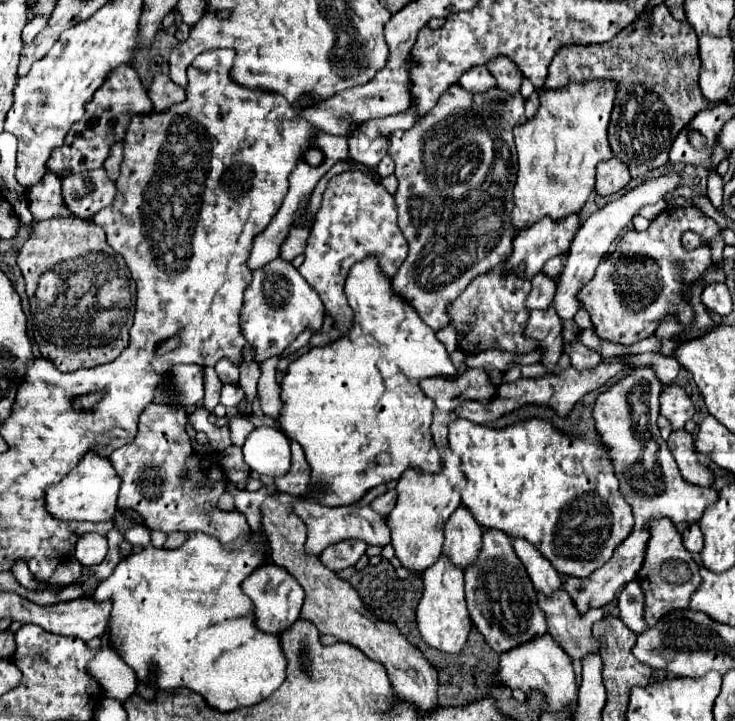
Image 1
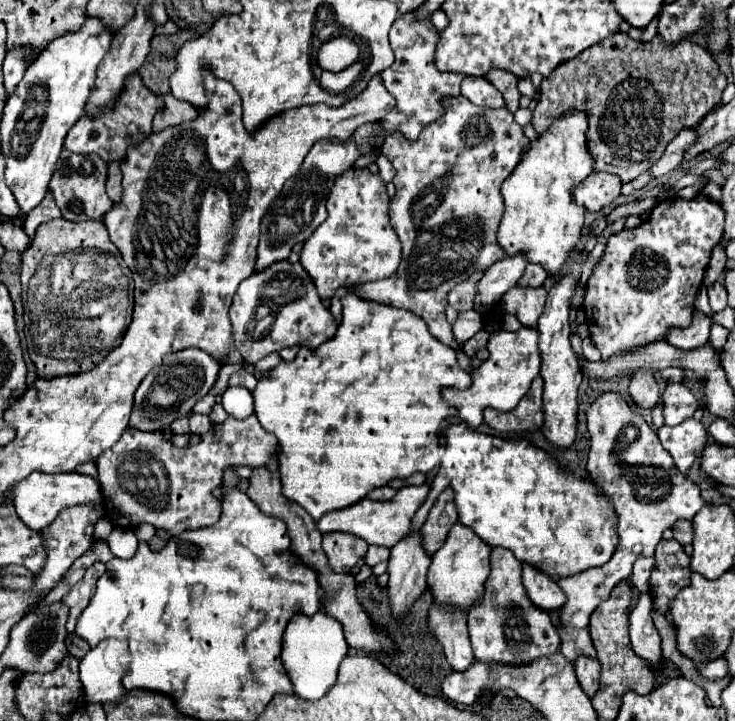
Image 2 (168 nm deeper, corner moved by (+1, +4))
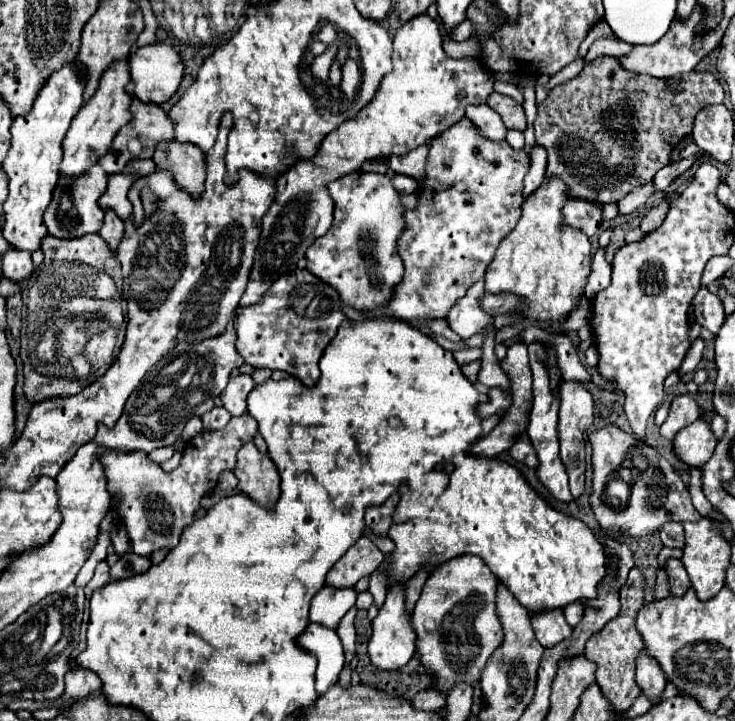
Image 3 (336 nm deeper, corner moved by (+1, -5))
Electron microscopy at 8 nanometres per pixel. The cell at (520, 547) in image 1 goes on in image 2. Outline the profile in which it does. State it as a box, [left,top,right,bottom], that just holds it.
[522,565,566,611]

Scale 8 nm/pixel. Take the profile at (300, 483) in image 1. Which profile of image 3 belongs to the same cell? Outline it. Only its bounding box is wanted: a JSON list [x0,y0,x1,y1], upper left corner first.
[102,414,258,556]

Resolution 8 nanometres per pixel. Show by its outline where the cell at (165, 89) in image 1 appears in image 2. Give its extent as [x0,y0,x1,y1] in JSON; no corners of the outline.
[154,93,196,131]

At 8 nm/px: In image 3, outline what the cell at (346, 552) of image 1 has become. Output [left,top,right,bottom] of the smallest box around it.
[326,536,384,588]

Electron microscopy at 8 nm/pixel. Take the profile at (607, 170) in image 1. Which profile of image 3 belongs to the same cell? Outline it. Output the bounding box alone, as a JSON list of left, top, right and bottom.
[562,200,602,236]

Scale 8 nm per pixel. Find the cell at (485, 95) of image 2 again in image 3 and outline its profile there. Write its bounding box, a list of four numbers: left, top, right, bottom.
[466,104,506,142]

